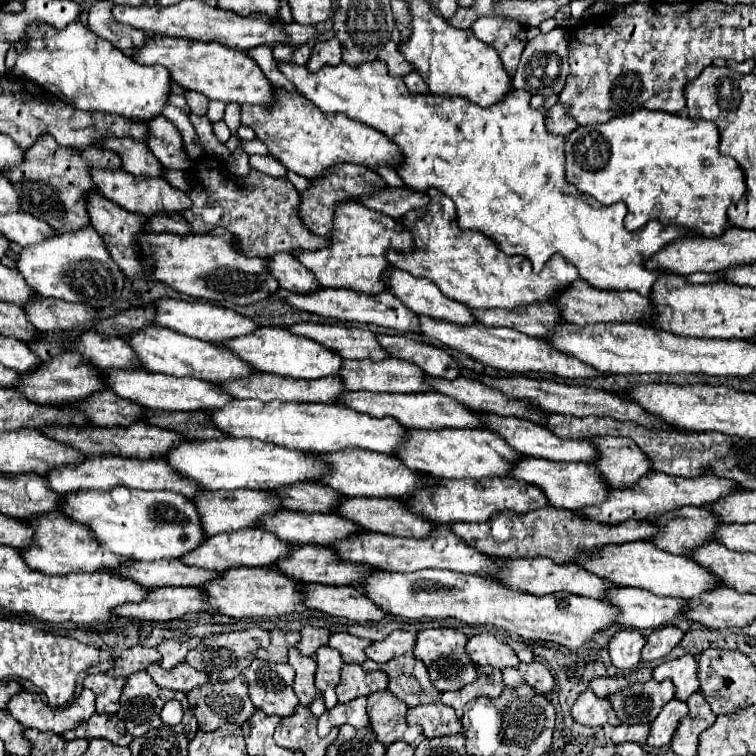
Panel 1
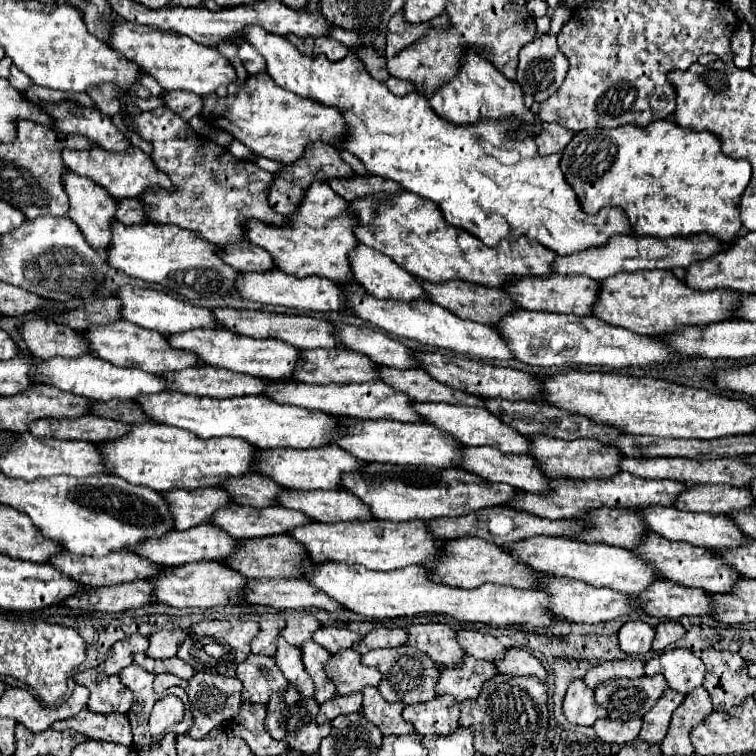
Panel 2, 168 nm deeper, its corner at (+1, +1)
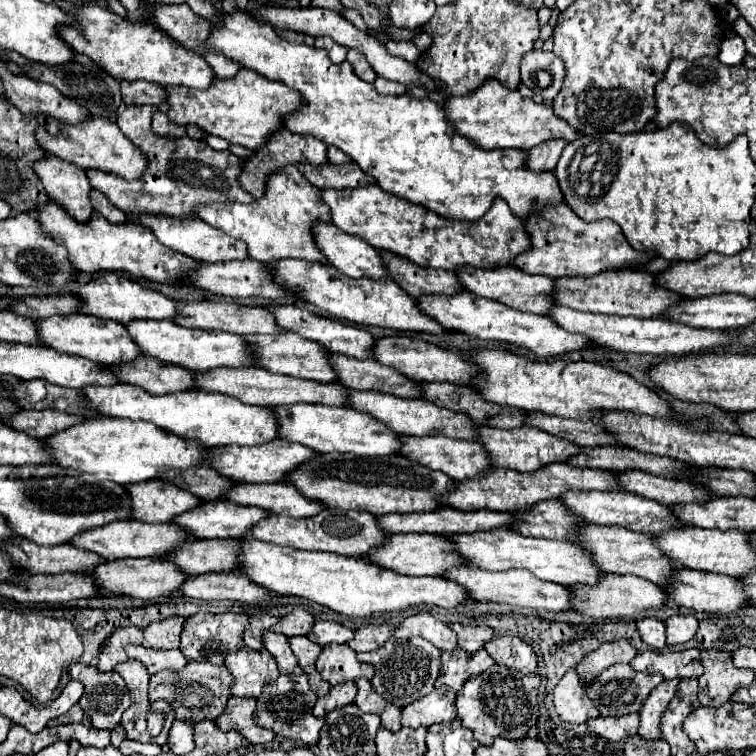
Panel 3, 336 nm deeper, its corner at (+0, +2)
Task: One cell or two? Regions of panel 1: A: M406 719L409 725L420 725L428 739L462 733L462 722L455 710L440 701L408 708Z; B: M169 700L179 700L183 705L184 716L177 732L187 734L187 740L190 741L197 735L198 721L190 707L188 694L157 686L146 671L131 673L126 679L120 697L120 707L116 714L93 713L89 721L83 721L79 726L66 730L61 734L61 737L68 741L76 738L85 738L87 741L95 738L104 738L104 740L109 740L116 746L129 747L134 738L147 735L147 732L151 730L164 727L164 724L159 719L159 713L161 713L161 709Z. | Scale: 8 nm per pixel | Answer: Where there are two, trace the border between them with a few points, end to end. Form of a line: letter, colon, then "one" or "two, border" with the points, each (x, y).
A: one
B: two, border (116, 713), (124, 723), (126, 731), (133, 738)

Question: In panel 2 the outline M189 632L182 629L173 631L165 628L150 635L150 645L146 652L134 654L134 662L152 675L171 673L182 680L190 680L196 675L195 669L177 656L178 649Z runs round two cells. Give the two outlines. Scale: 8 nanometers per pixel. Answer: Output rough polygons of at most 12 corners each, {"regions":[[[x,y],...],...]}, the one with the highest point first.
{"regions":[[[165,628],[149,637],[146,655],[171,659],[188,634]],[[146,652],[134,662],[154,676],[171,673],[190,680],[197,673],[178,656],[154,660]]]}

